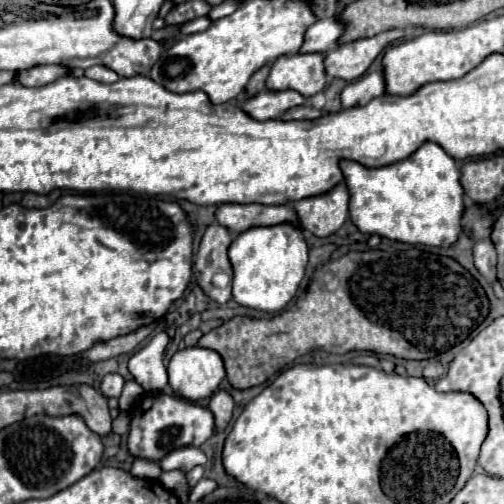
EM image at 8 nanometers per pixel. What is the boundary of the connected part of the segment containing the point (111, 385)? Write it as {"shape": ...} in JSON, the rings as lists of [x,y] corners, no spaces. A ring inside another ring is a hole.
{"shape":[[[117,373],[105,375],[105,379],[101,383],[101,393],[105,397],[119,397],[123,391],[123,385],[125,385],[125,379],[121,375],[117,375]]]}

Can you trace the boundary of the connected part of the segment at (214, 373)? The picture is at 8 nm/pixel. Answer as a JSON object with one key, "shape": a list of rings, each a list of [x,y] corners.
{"shape":[[[187,347],[177,351],[167,365],[167,373],[175,395],[189,401],[209,399],[225,379],[221,355],[203,347]]]}

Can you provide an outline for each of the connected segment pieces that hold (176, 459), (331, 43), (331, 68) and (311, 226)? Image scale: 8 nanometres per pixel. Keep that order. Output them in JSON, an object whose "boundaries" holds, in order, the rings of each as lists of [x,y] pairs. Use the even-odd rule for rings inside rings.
{"boundaries":[[[[179,447],[161,459],[161,467],[163,471],[171,471],[171,469],[189,471],[195,465],[205,465],[205,461],[207,457],[199,447]]],[[[331,19],[315,21],[307,31],[299,53],[327,53],[329,49],[337,47],[337,39],[343,33],[343,25]]],[[[389,29],[379,33],[377,37],[357,39],[353,43],[339,45],[333,53],[325,55],[325,71],[331,77],[339,77],[345,81],[359,79],[373,59],[393,41],[403,37],[403,29]]],[[[345,183],[335,185],[327,195],[299,199],[293,203],[299,223],[315,237],[329,237],[345,223],[349,215],[349,189]]]]}

